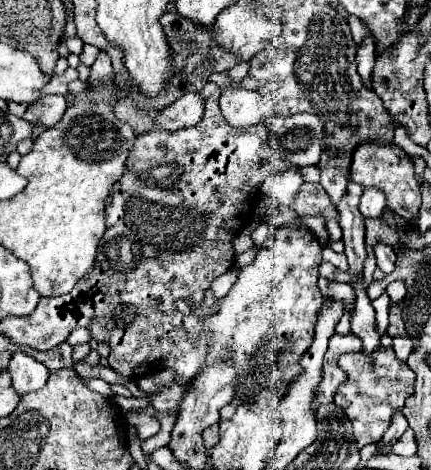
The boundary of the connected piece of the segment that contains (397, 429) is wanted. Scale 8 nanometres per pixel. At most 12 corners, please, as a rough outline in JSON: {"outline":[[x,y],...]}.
{"outline":[[402,412],[392,416],[392,424],[378,440],[378,454],[390,454],[392,446],[406,432]]}

